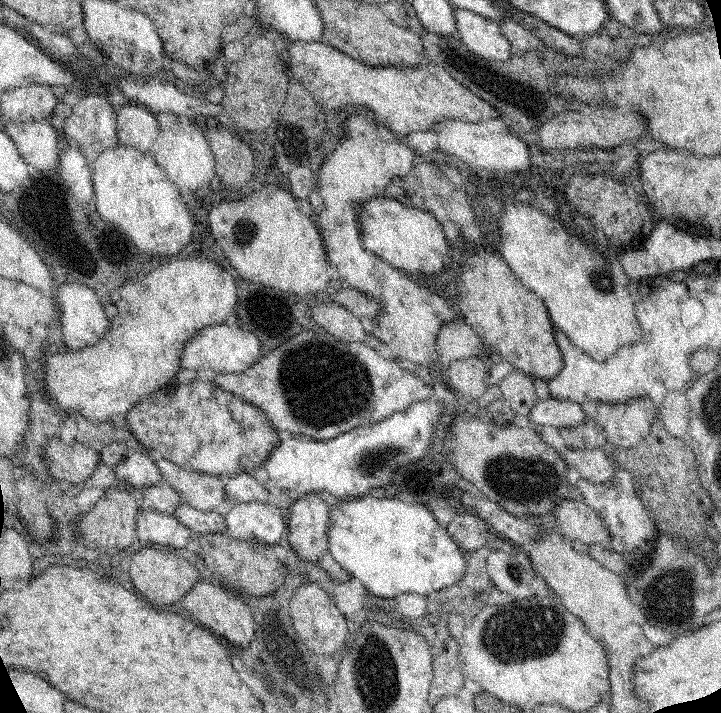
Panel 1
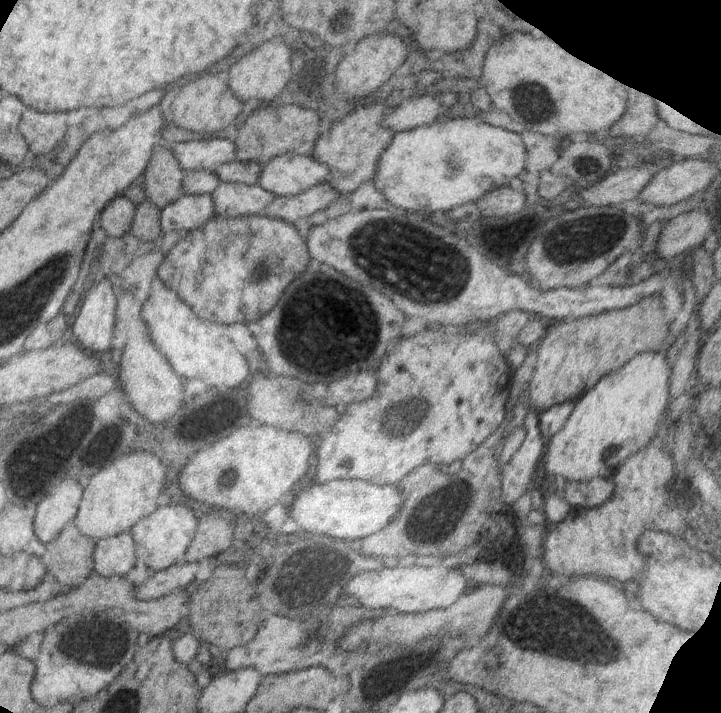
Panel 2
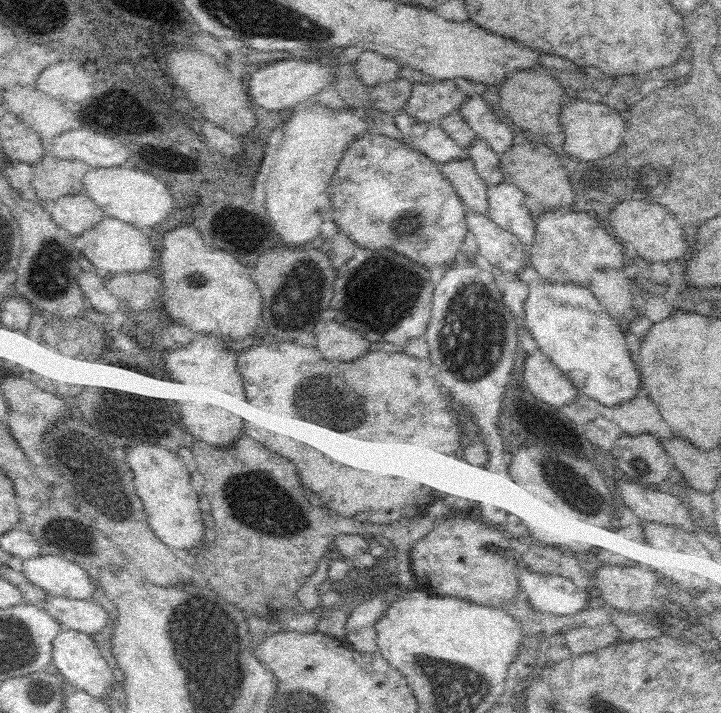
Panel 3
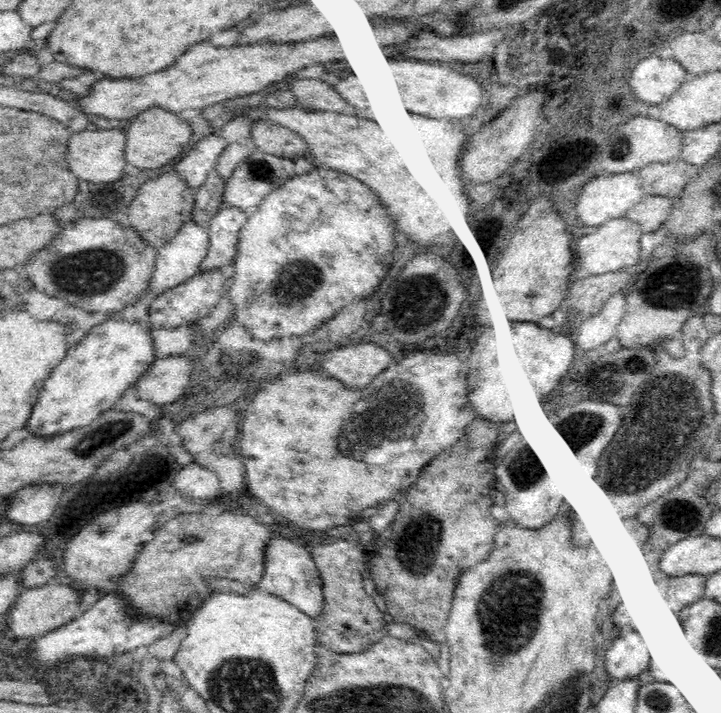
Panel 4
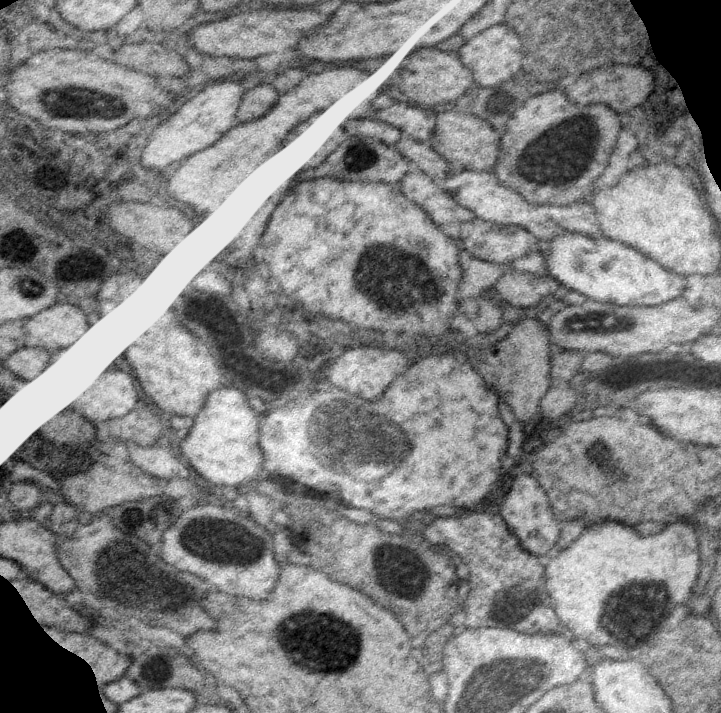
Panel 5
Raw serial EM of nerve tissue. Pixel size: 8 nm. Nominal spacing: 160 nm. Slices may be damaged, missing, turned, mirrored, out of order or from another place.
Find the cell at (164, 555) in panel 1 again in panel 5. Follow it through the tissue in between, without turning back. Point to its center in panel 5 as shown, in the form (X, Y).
(434, 77)

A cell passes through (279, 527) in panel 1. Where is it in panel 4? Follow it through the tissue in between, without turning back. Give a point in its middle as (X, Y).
(178, 260)

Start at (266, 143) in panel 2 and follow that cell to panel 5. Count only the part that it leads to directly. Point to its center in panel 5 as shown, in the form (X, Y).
(465, 142)

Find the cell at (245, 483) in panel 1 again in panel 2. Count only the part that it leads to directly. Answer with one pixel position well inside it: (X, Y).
(289, 208)

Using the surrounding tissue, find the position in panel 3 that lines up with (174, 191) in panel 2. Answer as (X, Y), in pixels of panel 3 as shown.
(426, 105)

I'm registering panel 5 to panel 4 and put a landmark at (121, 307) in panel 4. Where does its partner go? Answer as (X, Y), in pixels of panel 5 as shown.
(536, 212)

